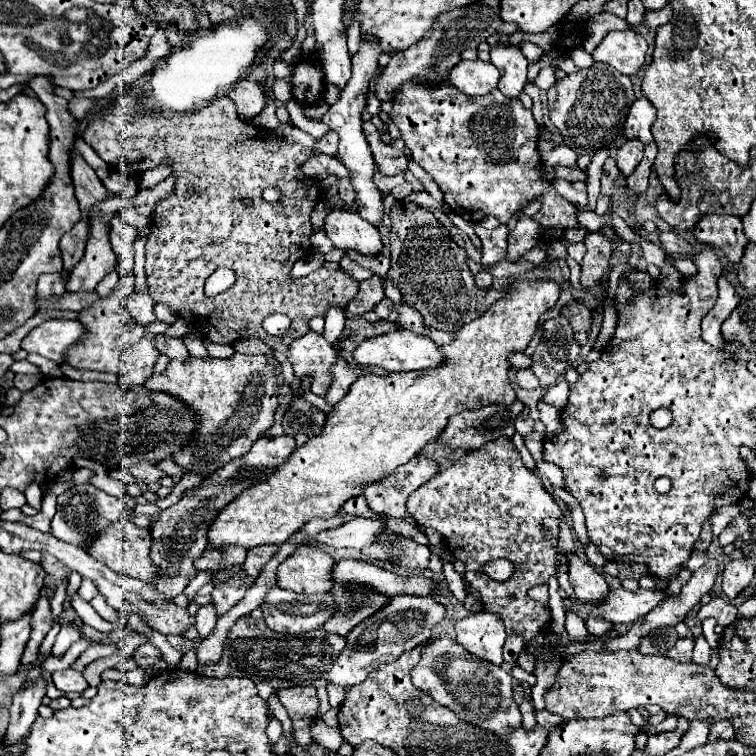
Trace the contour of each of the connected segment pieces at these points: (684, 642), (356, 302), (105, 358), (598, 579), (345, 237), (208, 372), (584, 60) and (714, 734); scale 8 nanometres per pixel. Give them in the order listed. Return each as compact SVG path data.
M688 637L688 639L678 639L676 645L668 651L668 657L686 663L686 661L692 659L692 649L694 649L694 639L692 639L692 637Z
M374 274L369 280L360 283L358 295L356 299L352 299L352 303L348 303L346 313L360 317L368 311L374 311L372 307L376 307L382 299L384 299L384 287Z
M128 275L120 279L118 287L114 289L112 295L100 297L92 307L82 309L78 313L78 321L84 325L86 333L84 337L74 343L66 351L64 363L68 363L74 369L90 369L90 371L102 371L102 373L120 373L120 355L128 343L136 343L138 339L144 337L144 329L132 321L128 315L128 297L134 289L134 275Z
M576 553L568 555L568 575L578 601L598 605L606 599L610 587L604 581L604 575L598 573L592 565L584 563Z
M334 209L326 217L324 231L336 249L346 251L354 249L360 255L376 257L382 251L382 237L378 227L362 219L358 213L348 213L342 209Z
M234 353L230 359L204 361L192 357L192 363L170 361L168 369L162 375L152 375L144 387L176 397L196 415L198 425L194 437L178 453L172 453L172 461L186 469L186 473L208 477L224 463L246 455L260 437L268 435L274 423L282 379L280 365L274 357Z
M578 49L578 51L576 51L576 53L572 53L570 57L572 57L572 61L576 63L576 67L578 67L578 69L592 67L592 63L594 63L594 61L592 61L592 57L590 57L584 49Z
M720 721L716 725L710 727L710 735L708 735L708 741L728 741L728 739L734 739L734 731L732 731L732 723L728 721Z

